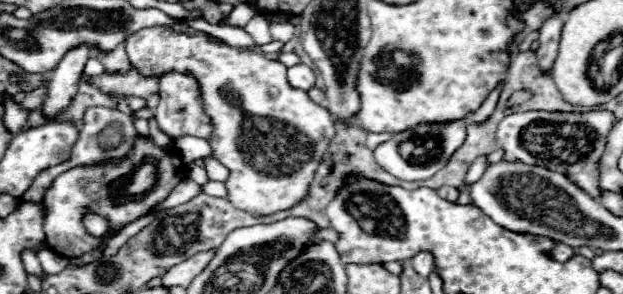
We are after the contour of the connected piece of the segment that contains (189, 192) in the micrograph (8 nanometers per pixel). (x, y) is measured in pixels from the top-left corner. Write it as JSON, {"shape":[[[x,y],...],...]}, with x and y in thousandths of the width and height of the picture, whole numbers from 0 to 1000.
{"shape":[[[287,619],[287,633],[281,633],[281,646],[268,667],[268,680],[265,687],[258,687],[258,694],[252,694],[246,714],[265,714],[265,707],[281,707],[281,701],[287,701],[287,694],[297,694],[297,687],[303,687],[307,673],[313,673],[316,660],[323,660],[323,633],[319,626],[291,626]]]}

